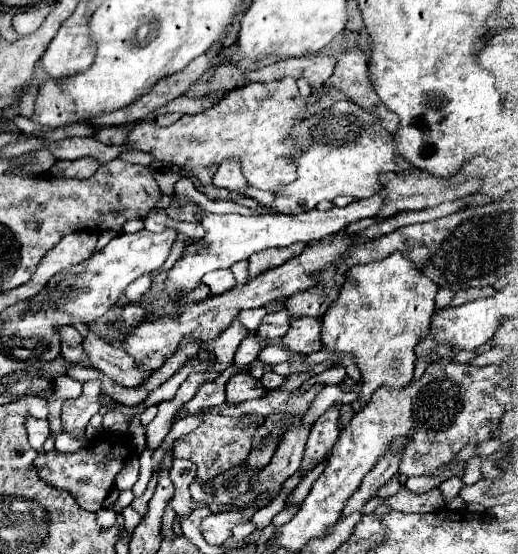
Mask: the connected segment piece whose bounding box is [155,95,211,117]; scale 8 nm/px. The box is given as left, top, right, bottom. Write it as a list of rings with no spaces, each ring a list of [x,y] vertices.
[[[177,97],[175,101],[171,101],[169,105],[165,105],[165,107],[161,107],[161,109],[157,109],[155,111],[155,117],[159,117],[159,115],[163,115],[163,113],[169,113],[169,111],[181,111],[181,113],[195,113],[201,105],[211,105],[211,101],[195,101],[195,99],[191,99],[191,97]]]

